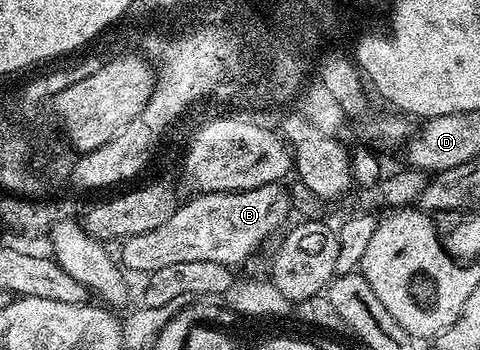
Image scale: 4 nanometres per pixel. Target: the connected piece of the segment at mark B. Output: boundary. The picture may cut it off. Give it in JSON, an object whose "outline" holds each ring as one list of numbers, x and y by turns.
{"outline":[[280,183,249,191,196,193,185,198,176,212,158,229,123,240,118,259,129,272,151,273,182,261,218,261,235,268,260,251,259,247,279,229,290,214,289,192]]}

